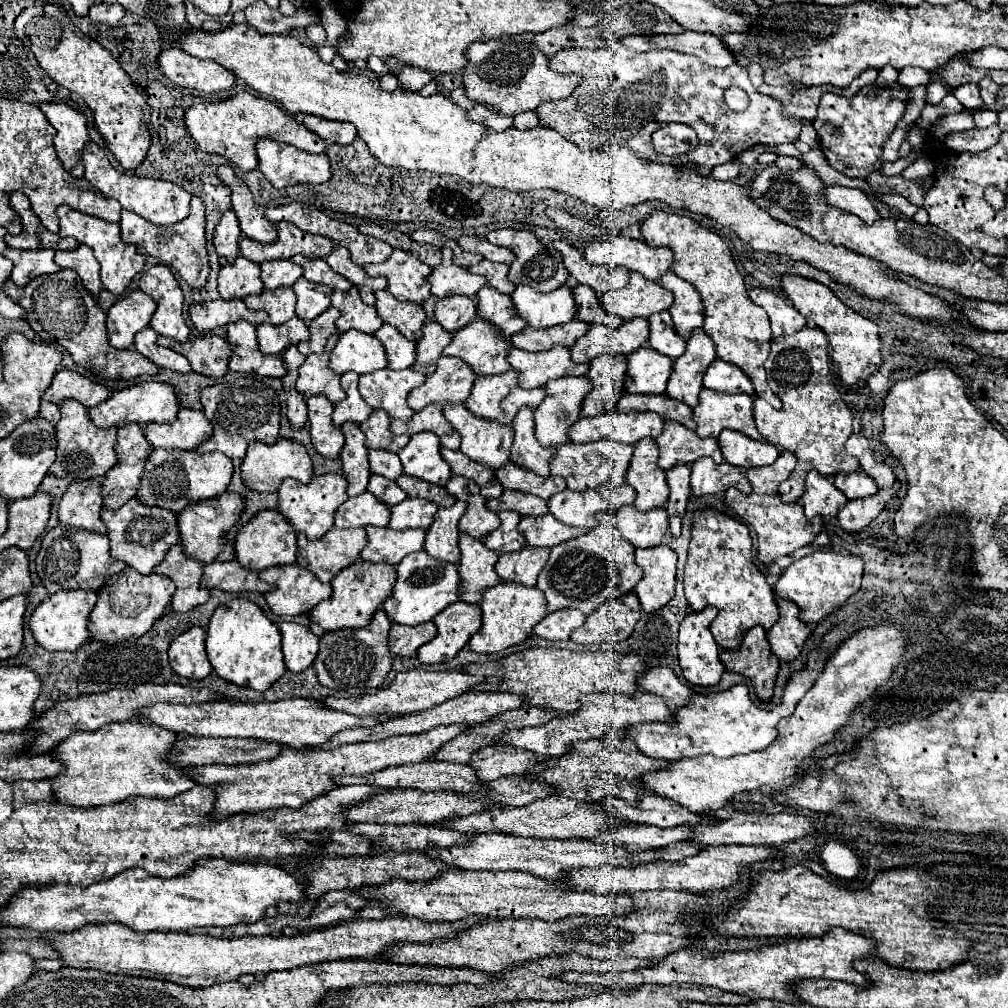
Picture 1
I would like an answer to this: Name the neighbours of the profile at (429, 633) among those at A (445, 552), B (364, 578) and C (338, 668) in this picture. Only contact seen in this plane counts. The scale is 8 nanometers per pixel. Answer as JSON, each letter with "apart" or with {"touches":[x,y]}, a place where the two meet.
{"A":"apart","B":"apart","C":{"touches":[388,642]}}

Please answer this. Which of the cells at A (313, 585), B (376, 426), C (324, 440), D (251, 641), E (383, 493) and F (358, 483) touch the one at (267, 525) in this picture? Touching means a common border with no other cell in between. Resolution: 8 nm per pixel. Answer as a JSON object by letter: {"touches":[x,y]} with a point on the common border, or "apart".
{"A":{"touches":[277,565]},"B":"apart","C":"apart","D":"apart","E":"apart","F":"apart"}

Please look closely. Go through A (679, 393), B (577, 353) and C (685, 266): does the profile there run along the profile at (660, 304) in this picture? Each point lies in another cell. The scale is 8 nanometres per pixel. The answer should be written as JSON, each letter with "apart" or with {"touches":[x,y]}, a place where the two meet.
{"A":"apart","B":{"touches":[636,317]},"C":"apart"}

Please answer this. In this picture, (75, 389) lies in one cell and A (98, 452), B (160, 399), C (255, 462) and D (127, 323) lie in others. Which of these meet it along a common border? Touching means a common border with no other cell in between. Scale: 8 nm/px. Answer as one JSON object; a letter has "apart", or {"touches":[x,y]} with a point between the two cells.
{"A":{"touches":[77,400]},"B":{"touches":[101,401]},"C":"apart","D":"apart"}

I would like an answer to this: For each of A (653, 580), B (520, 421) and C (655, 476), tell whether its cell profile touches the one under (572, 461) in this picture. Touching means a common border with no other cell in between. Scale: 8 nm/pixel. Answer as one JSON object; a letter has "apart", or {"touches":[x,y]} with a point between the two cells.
{"A":"apart","B":{"touches":[550,460]},"C":{"touches":[628,464]}}

